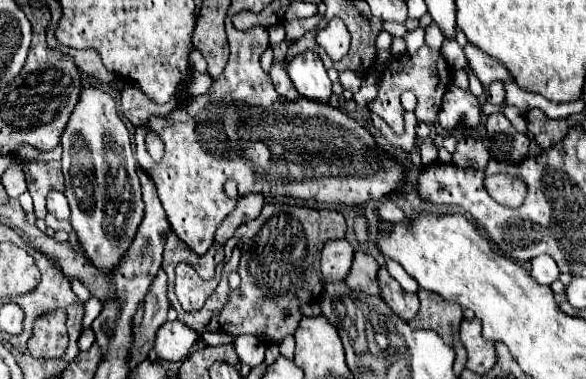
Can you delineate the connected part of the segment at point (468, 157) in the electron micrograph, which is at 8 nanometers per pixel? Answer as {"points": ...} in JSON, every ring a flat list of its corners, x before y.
{"points":[[462,138,456,146,456,152,452,156,452,162,458,166,468,166,468,168,478,168,484,170,490,160,488,150,484,148,482,142,472,140,472,138]]}

